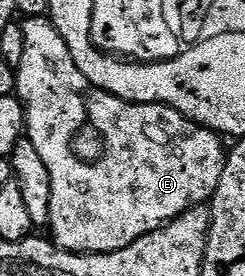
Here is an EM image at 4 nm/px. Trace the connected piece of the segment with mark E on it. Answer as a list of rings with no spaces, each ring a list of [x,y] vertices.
[[[27,17],[21,23],[24,36],[24,56],[20,56],[20,64],[16,68],[16,97],[26,112],[24,123],[25,137],[36,144],[36,152],[44,159],[48,168],[48,176],[52,176],[52,204],[50,205],[49,237],[61,250],[70,250],[73,254],[111,254],[132,245],[136,240],[156,232],[173,218],[179,218],[185,210],[209,203],[220,184],[220,176],[224,172],[227,151],[222,150],[223,139],[207,126],[201,126],[191,118],[186,118],[179,110],[170,106],[161,106],[158,102],[125,102],[122,98],[112,96],[106,90],[99,90],[90,85],[90,81],[82,75],[80,68],[72,60],[72,52],[64,45],[64,36],[54,27],[49,17]]]

